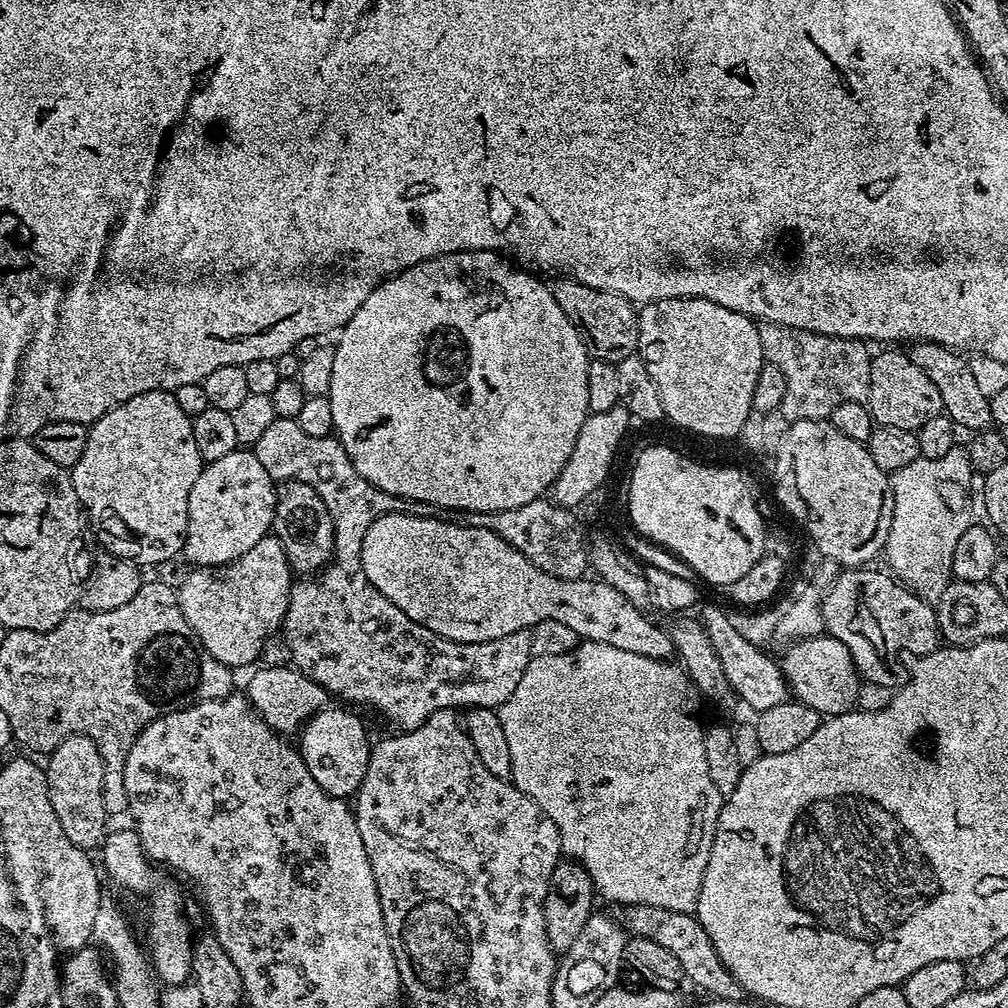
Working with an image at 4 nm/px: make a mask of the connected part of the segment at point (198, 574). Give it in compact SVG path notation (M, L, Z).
M269 534L262 537L255 546L250 546L246 554L228 564L217 564L214 568L196 566L191 571L178 585L176 600L202 646L227 668L239 670L247 664L255 665L261 659L264 647L273 639L272 631L275 628L277 631L284 623L288 594L294 583L294 571L286 558L282 542L274 534Z

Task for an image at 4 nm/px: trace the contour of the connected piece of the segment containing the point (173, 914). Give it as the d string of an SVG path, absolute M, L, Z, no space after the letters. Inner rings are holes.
M131 827L128 828L120 828L115 832L115 830L109 831L107 835L105 835L104 842L102 845L102 853L104 852L104 868L103 871L106 873L108 871L108 876L112 880L117 880L118 883L121 884L124 888L133 888L136 892L141 892L142 895L148 896L148 944L146 942L146 952L147 955L150 957L150 964L151 967L154 969L155 975L157 977L160 976L165 981L163 982L165 985L168 986L184 986L189 983L190 977L192 976L192 945L194 943L194 931L192 932L192 928L188 925L188 916L184 913L184 896L182 893L176 889L176 884L172 880L167 880L164 876L159 876L158 873L155 872L152 867L154 867L153 861L149 859L144 851L144 843L140 841L140 835L135 832Z

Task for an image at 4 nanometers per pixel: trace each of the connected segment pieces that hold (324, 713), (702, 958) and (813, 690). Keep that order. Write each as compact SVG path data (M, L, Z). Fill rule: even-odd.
M332 707L321 708L303 724L298 733L298 751L306 762L306 770L314 774L314 782L318 782L318 786L322 786L328 796L352 798L364 781L370 739L368 740L363 722L354 713L347 712L344 708Z
M629 904L623 909L622 927L629 937L649 939L666 947L678 958L685 977L693 980L708 998L718 1000L743 1000L746 993L744 987L736 981L734 974L726 970L722 958L718 958L718 950L714 950L714 942L710 942L710 934L706 934L700 921L690 912L666 910L662 906L646 906L645 904Z
M827 634L797 639L784 652L782 667L788 680L791 695L806 706L820 712L821 717L831 718L856 708L862 677L852 660L850 650L838 638Z

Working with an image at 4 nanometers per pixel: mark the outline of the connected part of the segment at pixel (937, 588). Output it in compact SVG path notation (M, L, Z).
M959 451L947 452L944 456L939 456L936 460L925 460L923 458L910 462L908 466L902 466L897 472L890 476L890 516L892 521L887 521L888 537L882 540L882 552L888 555L887 567L891 575L899 580L905 588L921 596L928 604L935 605L938 598L942 598L948 583L954 579L952 574L952 563L954 562L954 546L958 546L958 538L968 529L970 517L964 508L950 506L946 502L942 490L946 485L946 480L968 482L974 476L974 469L969 463L967 455L958 454Z

